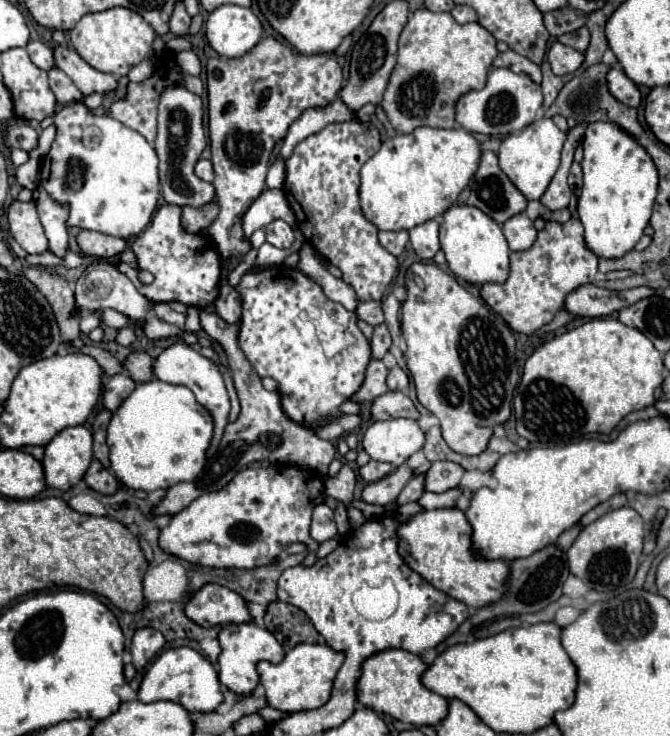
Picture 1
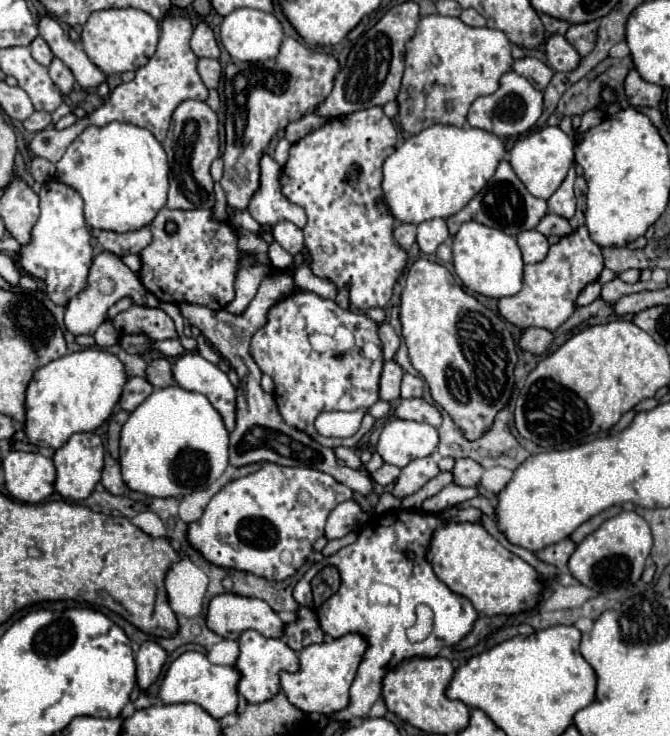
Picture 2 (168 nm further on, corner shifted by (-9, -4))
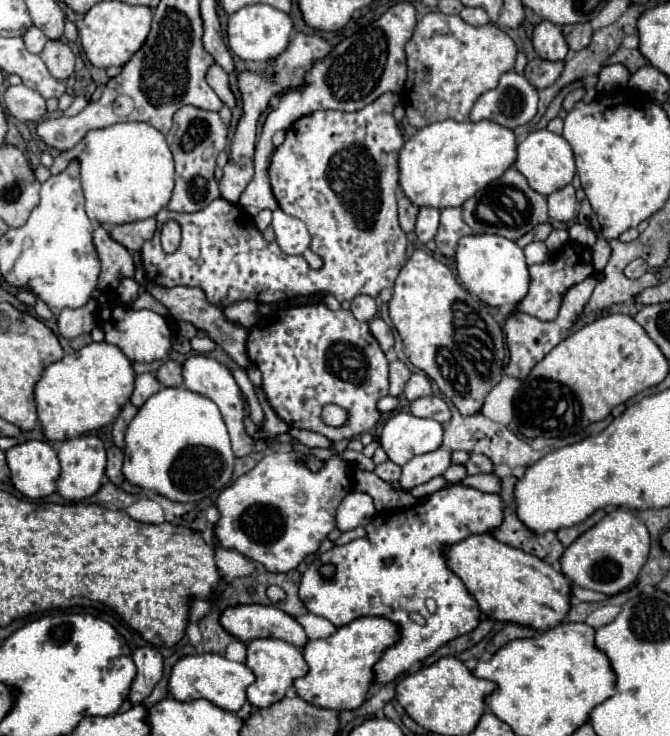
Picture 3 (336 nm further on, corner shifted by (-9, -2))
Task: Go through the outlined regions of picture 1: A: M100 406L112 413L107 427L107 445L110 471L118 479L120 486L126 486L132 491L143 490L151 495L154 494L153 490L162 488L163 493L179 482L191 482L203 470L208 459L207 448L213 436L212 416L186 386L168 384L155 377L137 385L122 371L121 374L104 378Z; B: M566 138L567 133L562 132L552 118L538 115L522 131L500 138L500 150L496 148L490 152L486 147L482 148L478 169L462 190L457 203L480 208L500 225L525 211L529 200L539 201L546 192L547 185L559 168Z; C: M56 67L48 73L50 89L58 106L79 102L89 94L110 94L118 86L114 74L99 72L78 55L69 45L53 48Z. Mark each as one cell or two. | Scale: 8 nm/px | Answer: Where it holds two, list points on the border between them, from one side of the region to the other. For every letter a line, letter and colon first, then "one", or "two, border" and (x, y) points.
A: two, border (137, 385), (124, 399), (113, 413)
B: two, border (496, 150), (497, 161), (501, 171), (528, 200)
C: two, border (56, 67), (71, 80), (83, 96)

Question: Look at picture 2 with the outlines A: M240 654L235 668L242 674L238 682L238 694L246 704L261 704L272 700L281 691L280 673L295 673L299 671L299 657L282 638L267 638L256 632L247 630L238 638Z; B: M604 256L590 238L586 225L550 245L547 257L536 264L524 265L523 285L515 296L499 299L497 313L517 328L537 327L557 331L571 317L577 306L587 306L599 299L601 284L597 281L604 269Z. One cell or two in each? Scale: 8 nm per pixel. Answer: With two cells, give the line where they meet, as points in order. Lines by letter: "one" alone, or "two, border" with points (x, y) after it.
A: one
B: two, border (596, 281), (591, 281), (578, 294), (575, 298), (576, 306)

